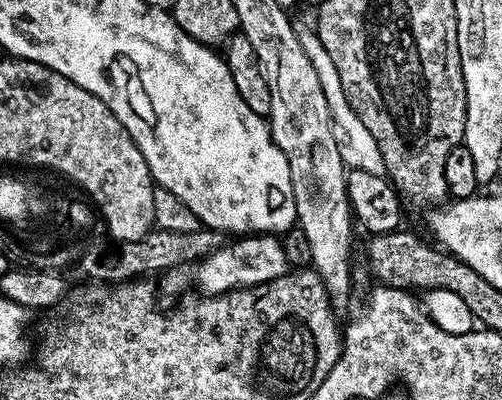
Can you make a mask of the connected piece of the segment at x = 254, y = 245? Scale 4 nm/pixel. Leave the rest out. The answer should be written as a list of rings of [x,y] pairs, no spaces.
[[[259,233],[226,241],[218,251],[212,252],[193,268],[199,292],[202,295],[222,295],[225,291],[256,287],[286,274],[286,251],[278,239],[281,238],[274,233]]]

